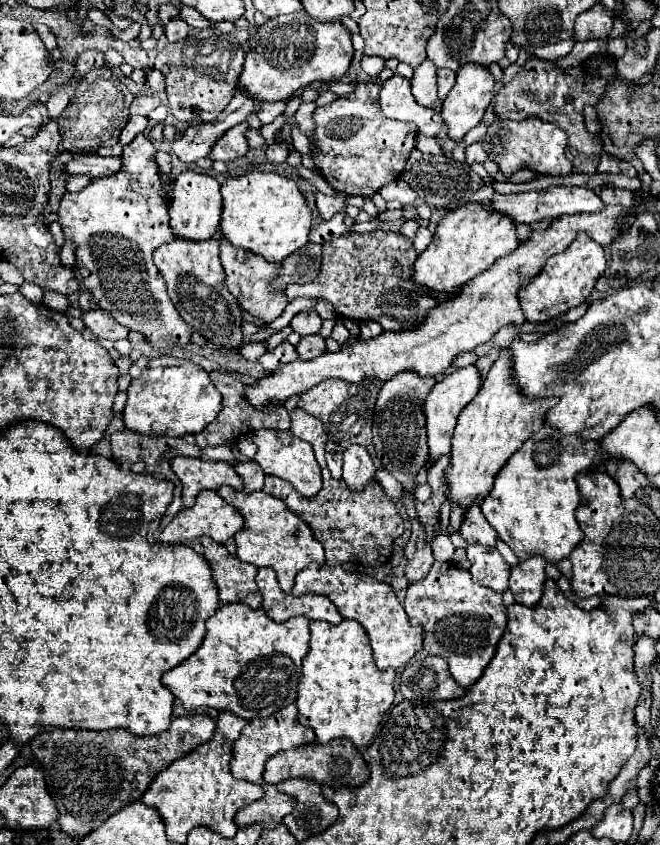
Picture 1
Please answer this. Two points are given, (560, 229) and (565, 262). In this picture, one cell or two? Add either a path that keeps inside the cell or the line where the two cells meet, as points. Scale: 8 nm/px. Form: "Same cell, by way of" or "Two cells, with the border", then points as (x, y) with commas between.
Two cells, with the border (530, 280), (541, 271), (541, 268), (545, 266), (551, 256), (564, 252), (579, 232), (586, 232), (595, 242), (598, 242), (603, 247)

